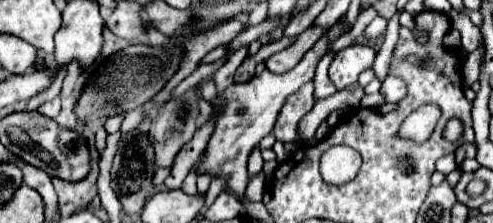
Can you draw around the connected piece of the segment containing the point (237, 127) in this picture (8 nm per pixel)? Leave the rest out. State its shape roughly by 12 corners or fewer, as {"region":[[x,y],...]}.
{"region":[[344,28],[328,30],[300,64],[232,84],[198,172],[248,186],[246,160],[272,132],[286,98],[314,78]]}

